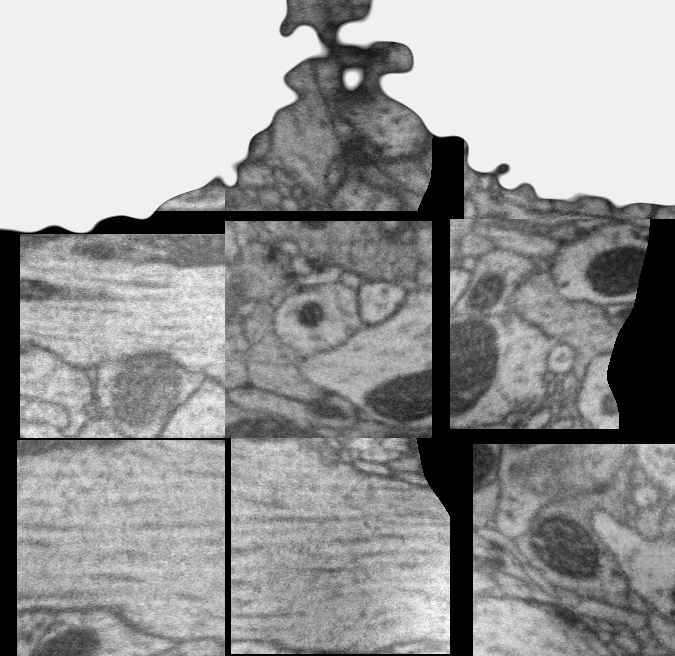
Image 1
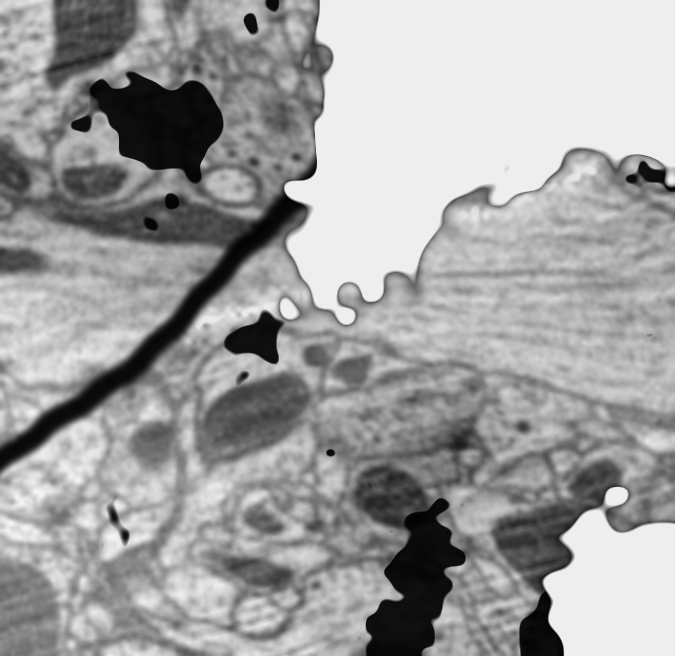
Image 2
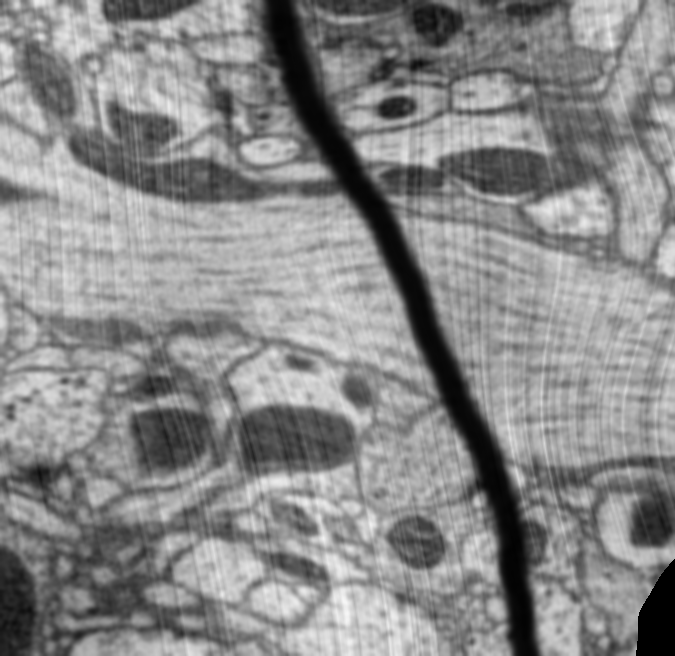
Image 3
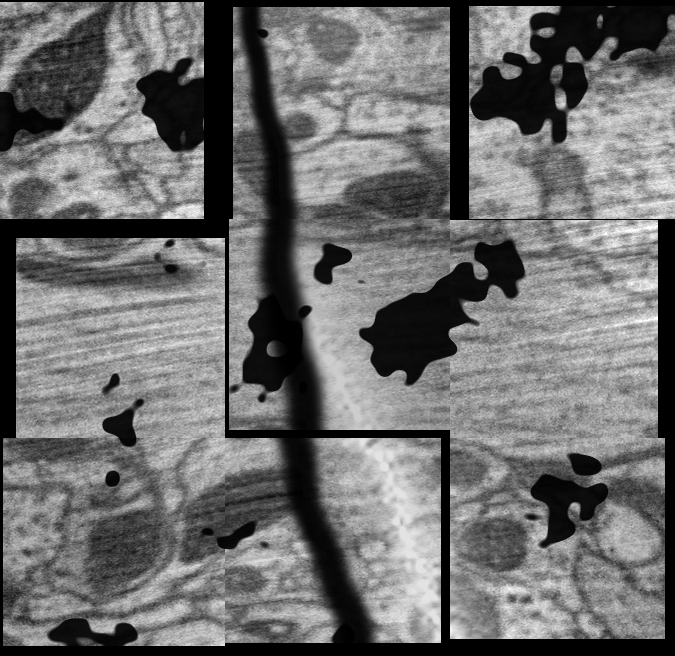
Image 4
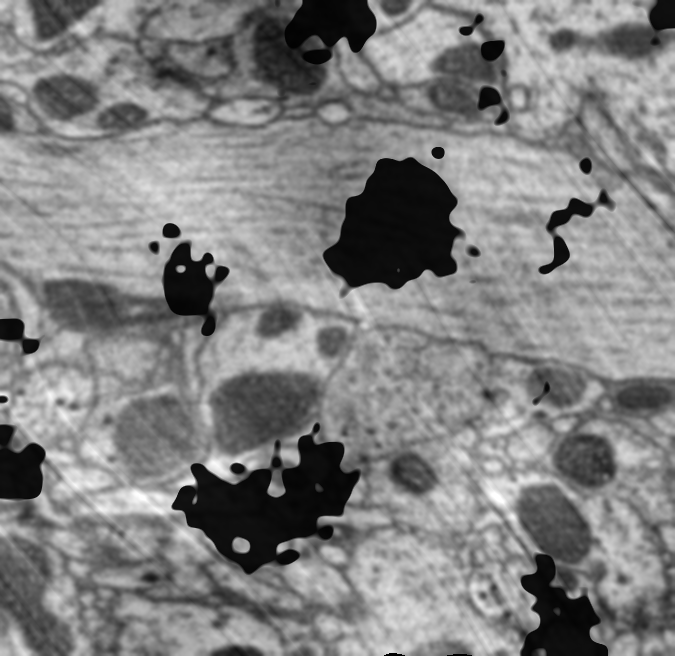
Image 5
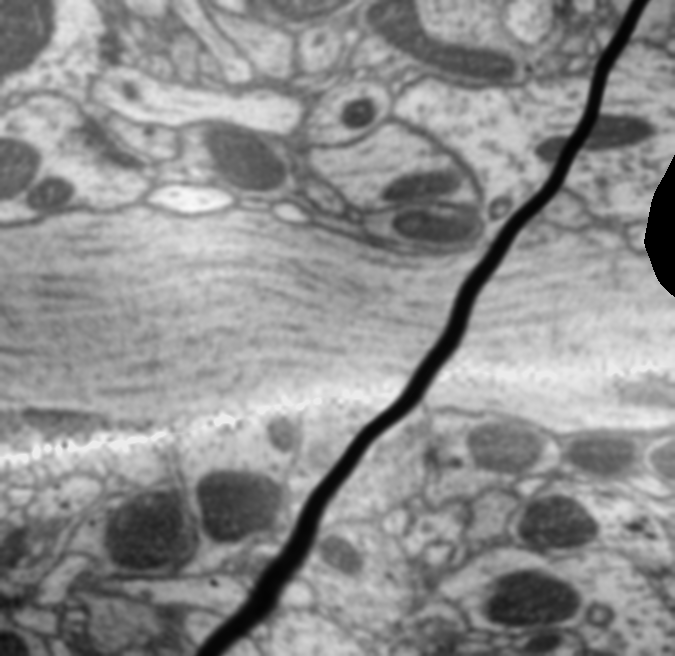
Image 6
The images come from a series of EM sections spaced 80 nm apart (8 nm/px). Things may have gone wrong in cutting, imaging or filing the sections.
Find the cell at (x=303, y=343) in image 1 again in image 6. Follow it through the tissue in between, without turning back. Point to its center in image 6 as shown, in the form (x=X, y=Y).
(x=344, y=114)

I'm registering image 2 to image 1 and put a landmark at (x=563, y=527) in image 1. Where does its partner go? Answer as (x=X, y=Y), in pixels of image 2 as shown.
(x=385, y=474)

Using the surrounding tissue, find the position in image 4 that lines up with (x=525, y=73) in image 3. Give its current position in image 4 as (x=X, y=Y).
(x=422, y=88)

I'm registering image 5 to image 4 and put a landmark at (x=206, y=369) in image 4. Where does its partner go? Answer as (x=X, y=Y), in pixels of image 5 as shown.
(x=219, y=216)

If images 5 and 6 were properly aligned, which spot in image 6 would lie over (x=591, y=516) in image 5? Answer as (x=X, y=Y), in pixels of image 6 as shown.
(x=579, y=569)

